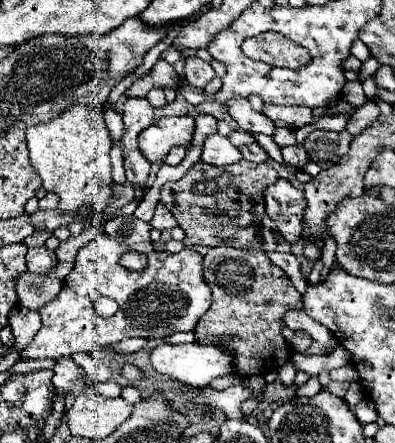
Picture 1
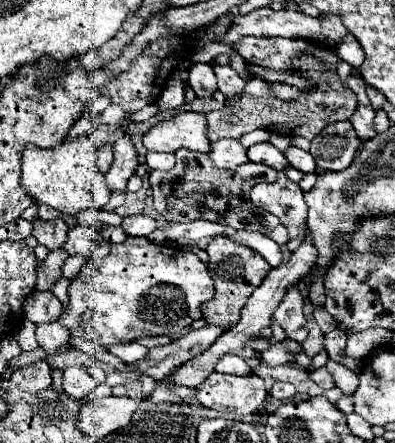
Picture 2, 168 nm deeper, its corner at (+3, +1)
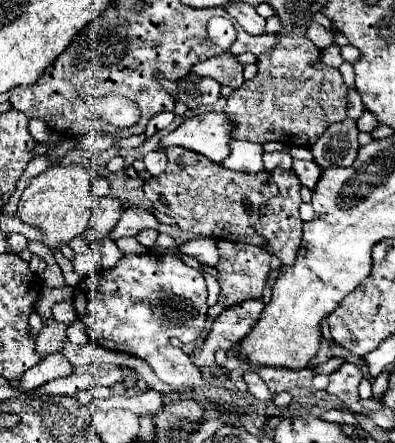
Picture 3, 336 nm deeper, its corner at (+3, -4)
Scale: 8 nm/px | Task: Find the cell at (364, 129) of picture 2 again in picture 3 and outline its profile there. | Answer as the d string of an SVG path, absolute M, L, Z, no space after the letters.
M349 90L349 96L347 96L347 116L351 120L359 120L361 114L365 112L365 104L361 102L361 96L357 90Z

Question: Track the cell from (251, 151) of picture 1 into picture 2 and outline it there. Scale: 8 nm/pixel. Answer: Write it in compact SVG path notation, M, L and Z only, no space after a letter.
M259 143L249 147L249 159L253 163L263 163L273 167L275 171L283 171L289 167L289 161L285 159L283 151L279 151L277 147L273 147L271 143Z

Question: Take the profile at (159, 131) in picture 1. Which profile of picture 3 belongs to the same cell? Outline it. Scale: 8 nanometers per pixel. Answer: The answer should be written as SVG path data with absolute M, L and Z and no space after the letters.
M205 112L187 118L177 130L167 134L159 146L163 150L169 146L189 148L213 162L221 162L225 156L229 156L231 130L233 122L223 112Z

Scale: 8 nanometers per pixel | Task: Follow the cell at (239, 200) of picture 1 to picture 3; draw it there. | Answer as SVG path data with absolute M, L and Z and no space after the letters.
M167 148L169 166L161 176L149 178L143 184L145 196L153 206L171 216L183 232L195 236L217 236L217 238L235 238L235 242L265 246L267 240L259 236L253 228L257 224L259 206L277 194L277 184L269 172L245 174L223 168L217 162L207 160L205 156L187 150L187 148Z

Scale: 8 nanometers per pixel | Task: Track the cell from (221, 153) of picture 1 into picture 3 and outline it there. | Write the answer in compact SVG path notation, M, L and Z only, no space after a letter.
M233 140L233 142L229 142L229 150L231 150L231 154L221 162L223 168L237 170L237 172L249 172L249 174L263 170L263 162L261 162L263 148L259 144Z

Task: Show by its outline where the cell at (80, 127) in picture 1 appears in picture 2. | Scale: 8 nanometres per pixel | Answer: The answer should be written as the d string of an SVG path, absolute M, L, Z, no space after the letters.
M85 135L75 141L65 139L55 149L27 147L23 151L21 187L35 203L57 209L63 215L77 215L93 207L101 209L111 197L105 187L105 177L97 169L97 149Z

